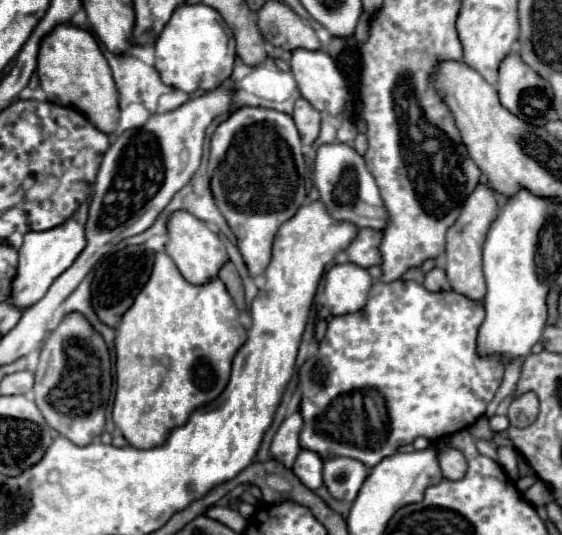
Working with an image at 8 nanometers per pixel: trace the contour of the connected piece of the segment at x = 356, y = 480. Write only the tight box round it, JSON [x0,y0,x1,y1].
[324,456,370,502]

